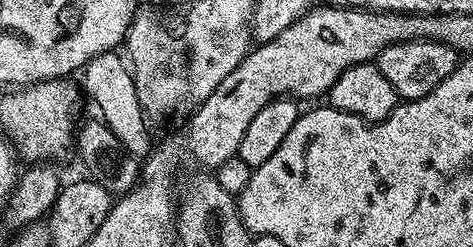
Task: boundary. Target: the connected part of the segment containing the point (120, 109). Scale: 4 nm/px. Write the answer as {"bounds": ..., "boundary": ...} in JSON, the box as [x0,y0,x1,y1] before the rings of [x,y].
{"bounds":[81,51,152,158],"boundary":[[[117,51],[105,52],[99,56],[93,56],[86,63],[86,67],[81,69],[81,76],[81,87],[84,89],[89,103],[91,100],[98,107],[97,115],[108,126],[108,130],[112,130],[112,134],[116,134],[116,138],[120,138],[120,142],[129,150],[131,156],[139,158],[149,156],[152,151],[151,125],[142,112],[140,98],[136,98],[134,74],[128,67],[127,61]]]}

